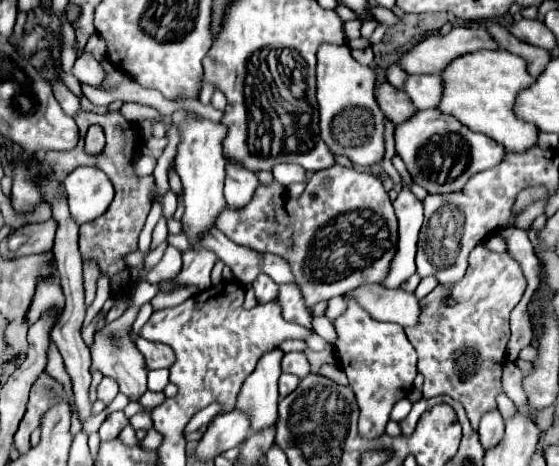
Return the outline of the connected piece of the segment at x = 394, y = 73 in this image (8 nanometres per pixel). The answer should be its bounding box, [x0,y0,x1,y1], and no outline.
[385,65,408,90]

